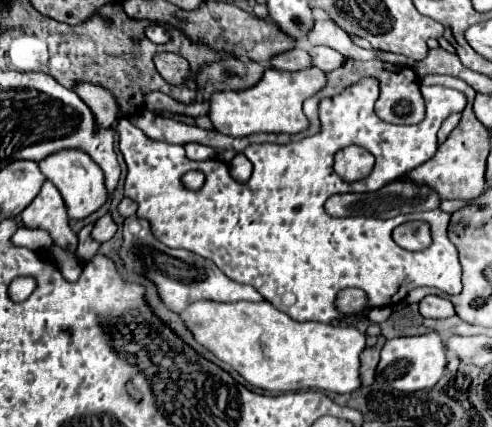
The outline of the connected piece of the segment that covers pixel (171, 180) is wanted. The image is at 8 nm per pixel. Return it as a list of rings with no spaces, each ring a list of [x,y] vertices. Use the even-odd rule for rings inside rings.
[[[365,77],[355,85],[349,85],[343,93],[335,97],[325,97],[319,103],[319,121],[321,131],[313,137],[305,137],[297,143],[275,145],[275,143],[253,143],[245,149],[247,159],[253,163],[253,175],[247,183],[237,183],[223,161],[191,161],[185,157],[183,145],[171,145],[163,141],[149,139],[141,129],[131,125],[127,119],[119,119],[113,129],[119,133],[119,151],[127,163],[127,177],[124,183],[124,195],[139,205],[137,217],[145,217],[153,225],[153,235],[167,247],[183,247],[205,259],[211,259],[217,267],[223,267],[227,277],[233,277],[237,283],[255,287],[265,301],[275,309],[287,313],[295,321],[333,321],[337,319],[335,295],[341,289],[357,287],[363,289],[369,297],[369,307],[389,307],[407,297],[409,291],[417,287],[437,287],[447,295],[457,295],[461,291],[461,265],[457,259],[457,249],[447,237],[447,225],[451,215],[435,209],[425,213],[401,214],[395,219],[367,219],[362,215],[346,218],[332,218],[325,213],[323,203],[333,193],[371,193],[389,185],[391,181],[407,175],[411,169],[425,163],[437,151],[437,131],[441,123],[451,113],[461,113],[467,103],[461,91],[449,87],[421,87],[426,114],[417,125],[391,125],[381,121],[375,111],[377,81],[375,77]],[[349,145],[359,145],[375,157],[375,167],[369,177],[347,183],[333,169],[333,157],[339,149]],[[199,169],[205,173],[205,185],[199,191],[189,191],[181,185],[181,175],[185,171]],[[421,219],[431,225],[433,243],[423,251],[401,249],[393,241],[393,229],[397,225]]]

